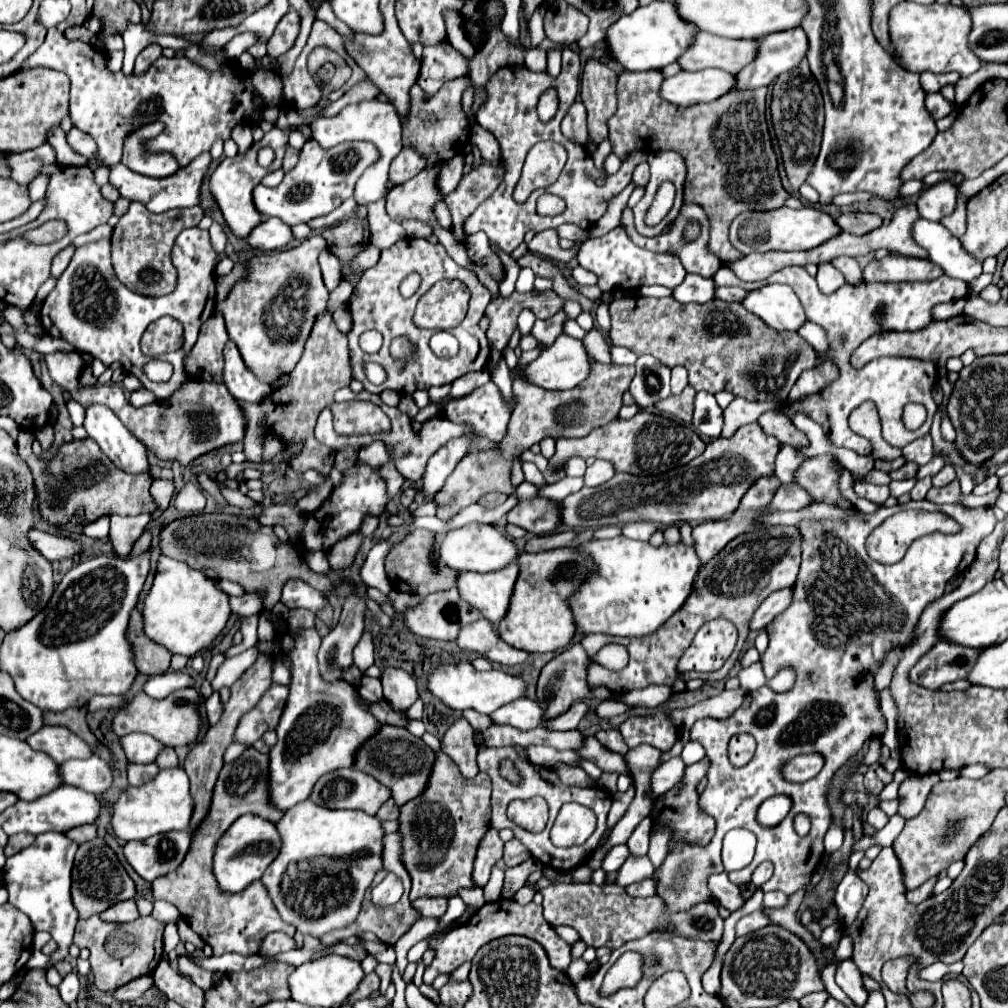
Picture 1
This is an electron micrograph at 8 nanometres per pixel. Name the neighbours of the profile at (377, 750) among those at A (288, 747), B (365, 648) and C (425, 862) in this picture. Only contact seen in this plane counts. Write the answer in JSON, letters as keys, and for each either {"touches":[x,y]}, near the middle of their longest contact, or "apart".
{"A":{"touches":[363,743]},"B":"apart","C":{"touches":[425,783]}}

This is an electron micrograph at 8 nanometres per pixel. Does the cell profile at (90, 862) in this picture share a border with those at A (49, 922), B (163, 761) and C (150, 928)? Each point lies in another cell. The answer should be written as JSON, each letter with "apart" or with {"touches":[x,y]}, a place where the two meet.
{"A":{"touches":[70,884]},"B":"apart","C":{"touches":[89,917]}}

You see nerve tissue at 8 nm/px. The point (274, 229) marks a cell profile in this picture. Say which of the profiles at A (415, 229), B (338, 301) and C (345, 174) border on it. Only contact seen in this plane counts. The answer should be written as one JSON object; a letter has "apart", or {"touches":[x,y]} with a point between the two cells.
{"A":"apart","B":"apart","C":{"touches":[279,220]}}

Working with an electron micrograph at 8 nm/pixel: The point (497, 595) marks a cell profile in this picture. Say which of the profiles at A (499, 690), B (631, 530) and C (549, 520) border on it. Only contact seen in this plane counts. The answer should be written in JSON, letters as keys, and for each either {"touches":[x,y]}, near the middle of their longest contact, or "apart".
{"A":"apart","B":"apart","C":"apart"}

